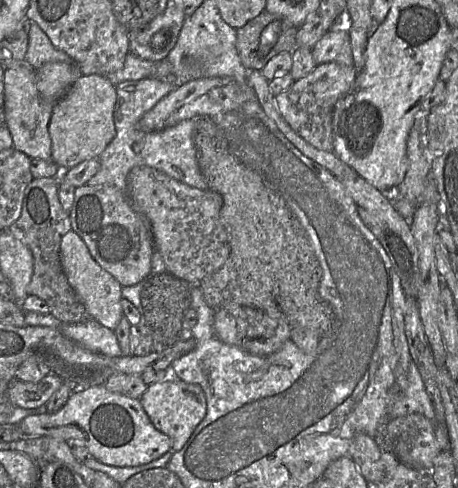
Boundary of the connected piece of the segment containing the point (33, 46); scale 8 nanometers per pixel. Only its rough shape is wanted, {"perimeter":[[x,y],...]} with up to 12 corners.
{"perimeter":[[28,22],[25,62],[39,69],[48,62],[73,63],[36,22]]}

